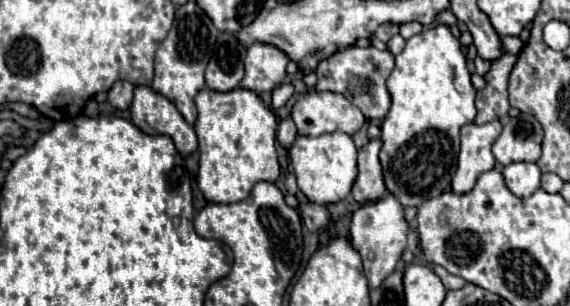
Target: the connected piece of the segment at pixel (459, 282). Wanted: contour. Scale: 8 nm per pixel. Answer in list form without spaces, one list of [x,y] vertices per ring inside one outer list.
[[[432,265],[432,271],[442,279],[442,283],[444,283],[446,289],[462,289],[462,287],[466,285],[466,281],[464,281],[462,277],[448,273],[448,271],[446,271],[444,267],[440,267],[440,265]]]

